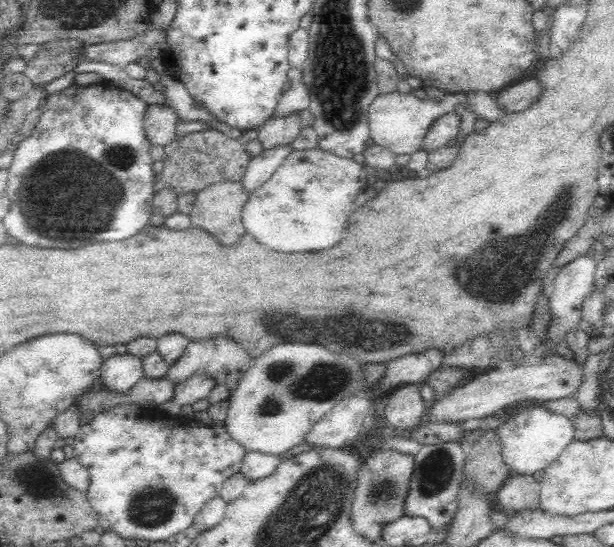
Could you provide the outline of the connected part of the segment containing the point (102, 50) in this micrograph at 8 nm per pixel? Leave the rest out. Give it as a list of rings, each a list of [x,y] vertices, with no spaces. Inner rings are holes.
[[[148,26],[136,37],[115,43],[96,43],[87,45],[84,59],[90,62],[105,62],[124,68],[138,62],[141,58],[152,61],[163,57],[167,46],[167,29]]]

